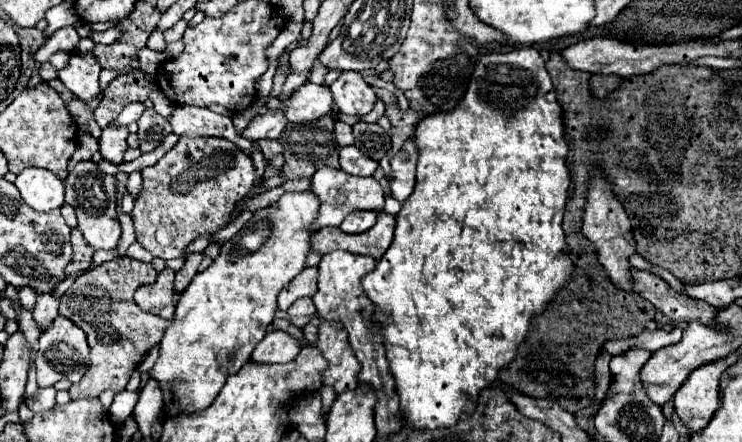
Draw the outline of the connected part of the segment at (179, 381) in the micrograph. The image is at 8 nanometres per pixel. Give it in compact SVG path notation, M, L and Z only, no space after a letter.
M312 191L284 193L278 203L256 211L254 217L222 245L218 259L214 259L206 271L198 273L188 289L182 291L176 303L172 325L164 331L164 337L160 341L160 355L154 367L148 371L150 377L156 379L160 385L166 417L196 413L212 405L226 379L238 373L240 367L250 359L252 349L258 341L264 339L268 325L274 321L274 313L278 309L278 293L304 269L312 237L312 231L308 227L314 223L318 207L320 201Z

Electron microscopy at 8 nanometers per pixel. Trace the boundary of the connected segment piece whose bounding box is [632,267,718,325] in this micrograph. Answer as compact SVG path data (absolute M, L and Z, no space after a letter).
M632 267L632 293L650 301L660 313L672 321L700 321L704 325L714 325L716 309L706 301L690 299L674 291L664 279Z

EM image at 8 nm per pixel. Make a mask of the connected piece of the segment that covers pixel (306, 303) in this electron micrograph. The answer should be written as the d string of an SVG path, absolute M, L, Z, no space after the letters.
M310 297L298 299L298 301L288 309L288 315L292 315L292 317L296 317L296 315L314 315L314 313L316 313L316 307L314 307L314 303L312 303Z

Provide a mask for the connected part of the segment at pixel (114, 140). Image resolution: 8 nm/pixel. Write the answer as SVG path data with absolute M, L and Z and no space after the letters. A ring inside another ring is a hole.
M110 123L100 137L100 153L104 155L104 159L112 161L112 163L122 163L124 151L128 149L128 125L116 125Z

